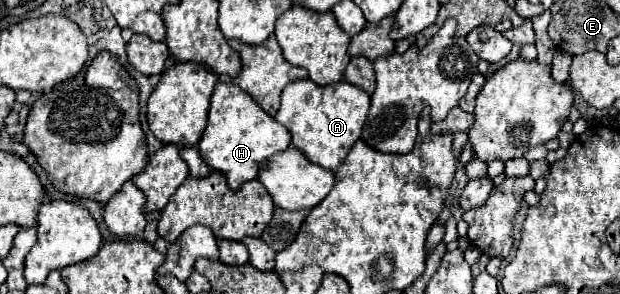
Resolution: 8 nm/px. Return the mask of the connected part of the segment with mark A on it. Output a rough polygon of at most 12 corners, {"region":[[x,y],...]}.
{"region":[[293,81],[275,119],[335,171],[359,139],[369,95]]}

